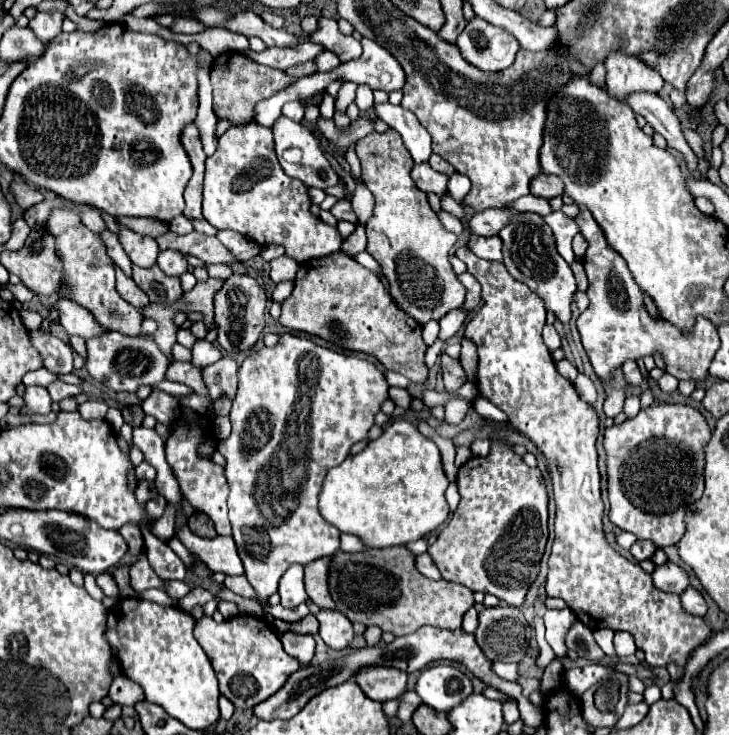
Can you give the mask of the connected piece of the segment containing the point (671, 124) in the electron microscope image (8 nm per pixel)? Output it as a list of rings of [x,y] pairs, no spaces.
[[[641,92],[641,94],[633,94],[625,100],[635,114],[641,114],[653,128],[655,132],[663,134],[667,144],[675,150],[679,150],[685,160],[687,160],[687,166],[689,170],[693,172],[693,176],[697,180],[703,180],[701,174],[697,172],[697,158],[693,154],[693,150],[689,148],[687,140],[683,138],[681,134],[681,126],[679,126],[679,118],[673,114],[673,110],[667,106],[667,102],[657,96],[657,94],[647,94],[647,92]]]

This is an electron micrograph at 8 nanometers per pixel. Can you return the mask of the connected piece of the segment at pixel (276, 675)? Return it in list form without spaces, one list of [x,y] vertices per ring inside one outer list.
[[[237,614],[217,624],[211,616],[203,616],[195,622],[193,630],[193,636],[211,660],[221,694],[229,698],[235,708],[249,710],[259,702],[267,700],[287,682],[287,678],[297,668],[301,668],[299,660],[283,650],[279,636],[263,618],[251,614]]]

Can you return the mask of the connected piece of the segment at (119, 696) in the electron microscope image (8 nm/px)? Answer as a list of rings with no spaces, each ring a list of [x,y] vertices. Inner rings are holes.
[[[125,674],[113,678],[113,684],[109,688],[109,698],[119,706],[135,706],[137,702],[145,700],[141,686],[131,678],[127,678]]]

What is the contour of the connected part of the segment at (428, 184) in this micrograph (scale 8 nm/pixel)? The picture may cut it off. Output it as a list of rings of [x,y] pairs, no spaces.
[[[427,162],[425,164],[415,164],[411,171],[411,178],[421,188],[423,192],[433,192],[439,198],[447,194],[447,178],[443,174],[433,172],[433,169]]]

